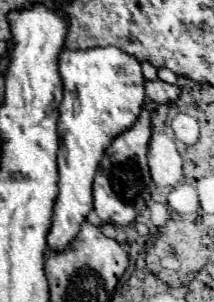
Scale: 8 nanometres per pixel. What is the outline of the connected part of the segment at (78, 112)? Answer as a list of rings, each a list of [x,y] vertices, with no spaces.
[[[96,47],[86,51],[70,51],[62,49],[58,55],[58,71],[64,83],[64,99],[58,105],[58,197],[54,203],[54,215],[52,215],[52,227],[48,233],[48,247],[52,251],[62,251],[70,241],[76,237],[82,221],[92,209],[92,181],[94,173],[100,165],[100,159],[104,157],[104,151],[108,145],[124,133],[124,129],[130,129],[136,123],[136,117],[140,115],[140,109],[146,101],[144,95],[144,75],[140,61],[116,47]]]

